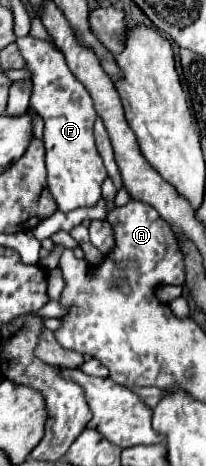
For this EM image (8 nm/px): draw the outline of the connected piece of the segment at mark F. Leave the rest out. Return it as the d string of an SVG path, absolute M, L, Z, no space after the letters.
M33 36L17 38L17 46L27 60L27 68L33 72L31 108L45 120L45 166L49 192L57 200L61 212L75 208L89 208L101 200L101 184L107 178L103 160L95 148L93 122L97 118L89 92L71 74L65 56L49 42Z

